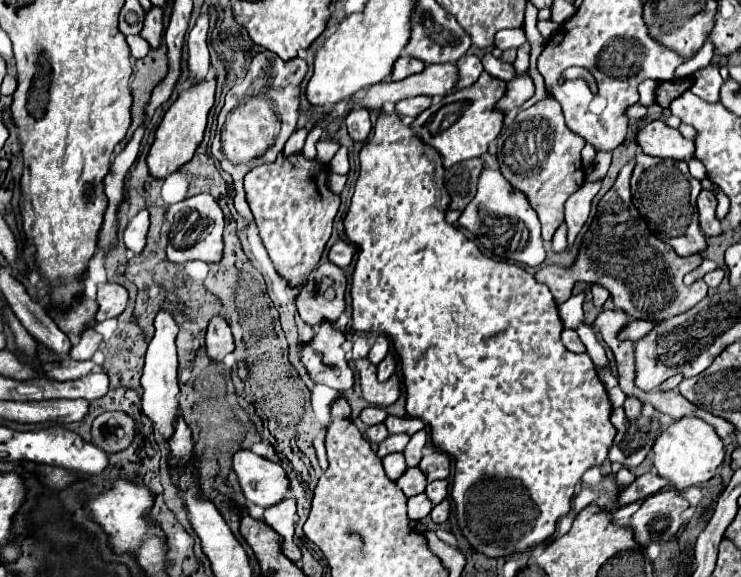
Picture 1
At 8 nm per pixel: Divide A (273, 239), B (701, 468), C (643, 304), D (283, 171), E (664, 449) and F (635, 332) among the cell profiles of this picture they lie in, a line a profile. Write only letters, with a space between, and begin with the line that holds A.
A D
B E
C
F

